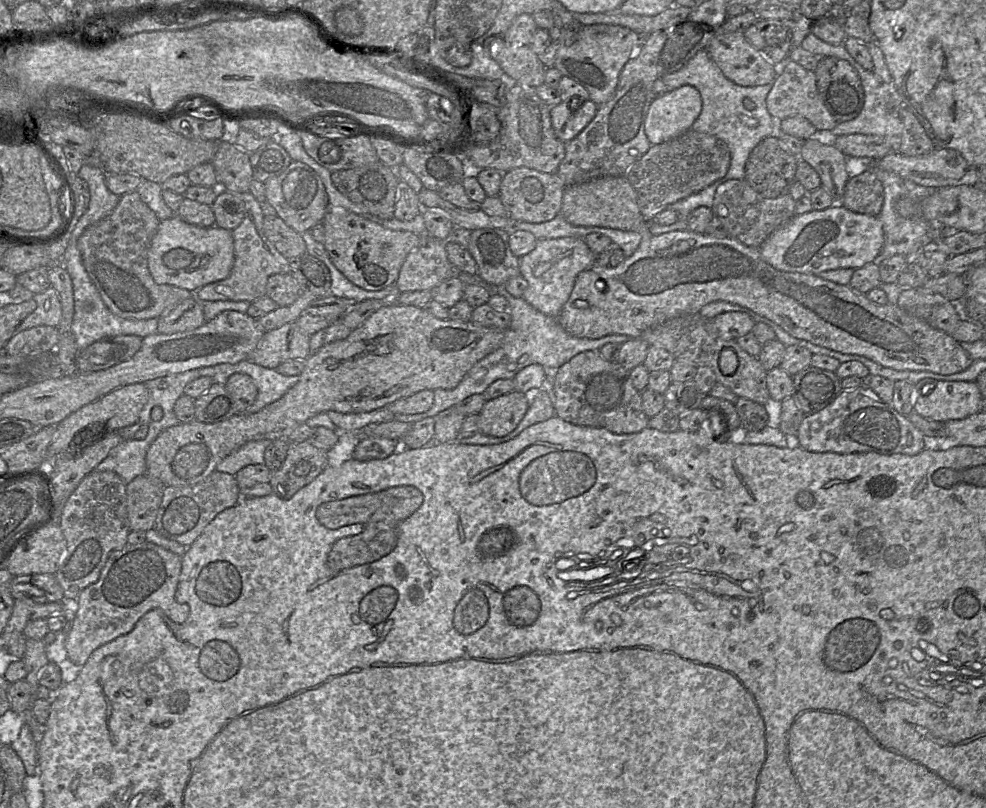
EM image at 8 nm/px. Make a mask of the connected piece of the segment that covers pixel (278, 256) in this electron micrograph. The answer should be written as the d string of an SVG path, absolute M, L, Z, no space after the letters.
M248 191L242 193L245 204L245 217L241 224L232 230L234 243L234 265L231 274L224 280L203 286L195 296L206 301L253 301L266 296L268 278L274 274L290 273L290 261L268 241L263 233L264 214L261 204Z

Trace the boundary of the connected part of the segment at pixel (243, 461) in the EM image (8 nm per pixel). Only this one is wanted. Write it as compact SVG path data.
M261 439L249 441L224 458L217 466L219 472L236 475L242 468L251 464L263 464L266 447L272 440Z

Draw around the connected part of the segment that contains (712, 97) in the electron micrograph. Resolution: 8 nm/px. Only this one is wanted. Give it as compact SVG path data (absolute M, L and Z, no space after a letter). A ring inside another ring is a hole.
M707 49L698 51L680 70L662 78L669 91L684 85L695 87L702 98L702 110L691 129L713 135L723 140L729 147L731 161L727 174L703 190L674 202L666 209L675 210L678 221L684 222L686 217L700 206L711 208L716 189L722 183L732 179L744 179L745 163L753 148L764 138L776 133L777 121L770 115L766 107L766 98L772 83L762 86L743 87L729 80L712 60Z

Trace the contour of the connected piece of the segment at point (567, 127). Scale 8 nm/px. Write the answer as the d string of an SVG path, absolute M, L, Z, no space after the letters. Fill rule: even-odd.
M578 96L551 107L552 128L558 139L567 143L575 138L593 120L598 107L593 101Z

